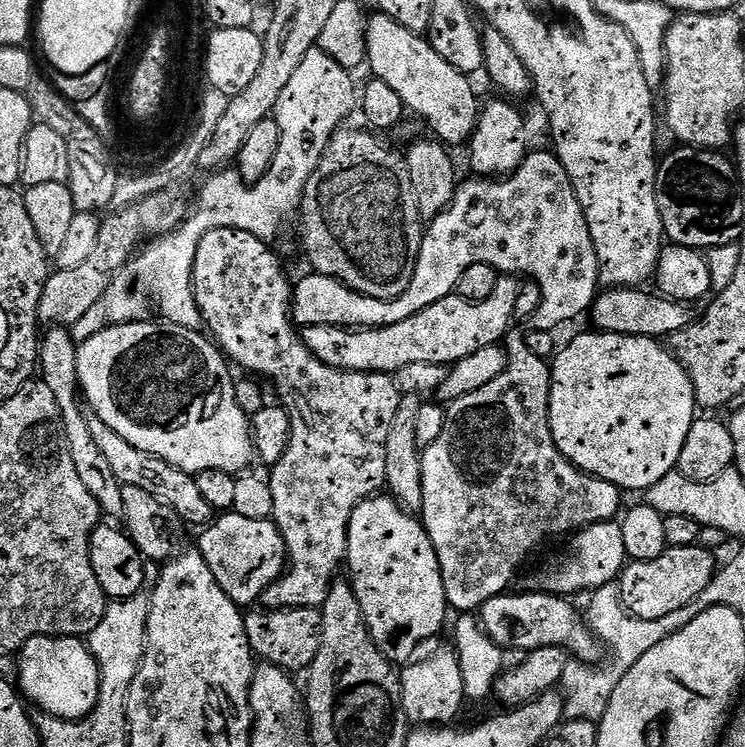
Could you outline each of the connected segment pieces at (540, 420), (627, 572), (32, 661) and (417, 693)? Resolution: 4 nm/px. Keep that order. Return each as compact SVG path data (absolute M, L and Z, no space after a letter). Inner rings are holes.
M509 331L506 337L507 364L502 370L502 374L498 374L498 378L494 378L494 382L486 382L486 386L482 386L482 390L474 390L474 394L466 394L462 398L451 401L446 408L448 413L446 426L442 430L442 434L438 434L438 442L434 442L422 452L422 523L428 531L428 537L434 550L438 554L438 566L442 570L442 586L446 590L448 607L460 614L475 613L483 607L486 601L494 599L495 596L505 595L513 587L511 586L512 579L519 574L520 567L527 562L528 555L539 544L544 544L547 540L554 539L555 536L565 535L564 537L567 537L569 534L575 534L582 528L589 528L591 524L601 524L607 520L615 521L622 512L622 507L620 508L621 488L605 480L600 480L597 476L581 472L558 450L548 421L552 369L547 359L536 357L527 349L525 333L516 331Z
M699 546L690 548L668 547L662 555L653 560L638 560L629 563L621 572L619 578L620 597L630 610L638 618L666 618L666 614L674 614L674 610L682 610L706 586L710 586L713 576L718 571L718 563L711 551Z
M35 636L34 638L30 638L20 647L18 653L18 681L19 680L19 691L22 693L23 699L27 701L29 705L37 704L37 706L40 707L39 711L41 713L57 716L63 720L82 720L84 717L89 716L98 702L98 694L100 693L100 671L98 670L98 662L92 656L92 651L89 650L87 643L79 636Z
M440 648L422 662L415 661L400 672L400 697L409 723L416 726L448 726L466 702L459 658L451 648Z

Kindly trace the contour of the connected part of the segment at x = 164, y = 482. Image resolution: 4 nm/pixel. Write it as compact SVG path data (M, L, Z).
M89 411L87 417L90 434L94 434L95 444L102 450L106 463L110 466L110 470L114 470L114 478L118 478L121 486L138 486L138 490L146 490L150 498L158 498L158 502L170 506L170 510L174 510L176 517L185 525L207 526L212 523L214 519L212 507L210 502L206 502L206 498L202 498L193 473L170 466L170 462L154 454L146 454L146 450L138 450L138 446L130 446L130 442L126 442L122 434L110 430L110 426L106 426L106 422L102 422L102 418L98 418L96 412Z

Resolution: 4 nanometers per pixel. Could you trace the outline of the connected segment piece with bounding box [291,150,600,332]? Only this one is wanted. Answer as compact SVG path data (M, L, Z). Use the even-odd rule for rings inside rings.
M529 151L527 156L521 162L515 172L505 175L503 178L469 178L464 184L461 183L457 187L452 205L445 212L438 214L424 228L424 236L420 239L419 256L415 262L414 276L410 280L410 285L406 288L402 295L392 300L379 300L378 298L370 298L366 294L358 294L354 290L350 290L342 282L338 282L329 276L321 276L319 274L307 274L299 281L295 281L292 290L292 318L297 325L300 326L338 326L339 328L350 328L359 330L361 328L384 328L386 325L396 325L398 322L405 321L406 318L413 317L414 314L420 313L428 306L432 306L434 302L441 301L446 296L453 295L458 278L462 278L462 273L469 266L475 264L485 264L496 269L501 274L519 274L524 278L531 278L534 283L542 290L542 298L544 299L543 307L549 308L552 312L541 310L532 317L530 324L533 329L552 332L556 330L559 324L568 324L571 320L576 320L580 315L587 313L591 309L598 295L598 285L600 284L600 267L598 266L598 254L594 250L594 242L590 238L590 226L586 226L586 218L582 214L582 206L578 202L578 198L574 194L574 186L570 182L570 178L566 174L566 170L562 166L562 162L551 151L534 152Z

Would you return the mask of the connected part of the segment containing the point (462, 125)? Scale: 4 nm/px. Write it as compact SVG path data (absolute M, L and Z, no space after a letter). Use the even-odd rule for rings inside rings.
M377 11L366 23L366 64L375 79L386 82L402 98L409 113L417 112L432 127L431 135L445 146L467 145L476 128L478 103L476 92L465 73L459 72L421 33L406 30L394 18Z

